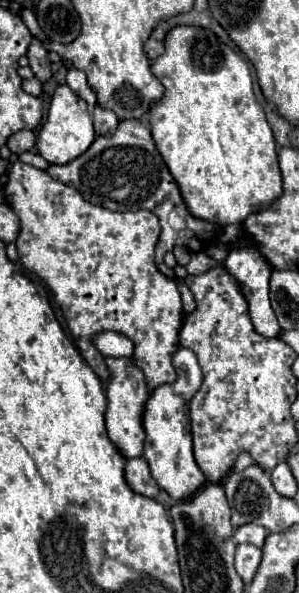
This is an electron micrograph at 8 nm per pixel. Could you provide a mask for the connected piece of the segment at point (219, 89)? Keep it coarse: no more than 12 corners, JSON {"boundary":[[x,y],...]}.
{"boundary":[[167,31],[153,141],[193,217],[243,223],[281,189],[249,65]]}

